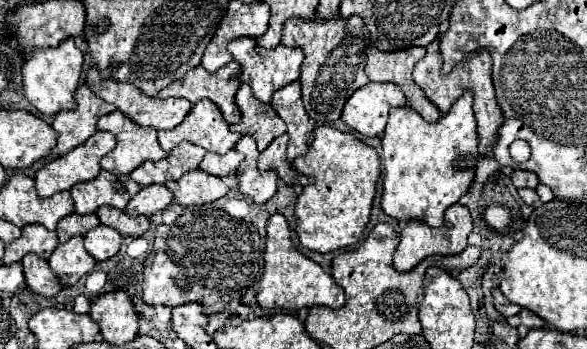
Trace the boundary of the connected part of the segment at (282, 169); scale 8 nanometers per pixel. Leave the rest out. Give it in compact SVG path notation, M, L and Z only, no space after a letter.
M288 134L276 138L264 152L260 152L258 158L258 168L260 170L274 170L278 174L280 180L284 180L286 184L310 184L312 180L306 176L300 176L298 172L294 172L290 168L290 162L286 160L286 142L288 142Z

